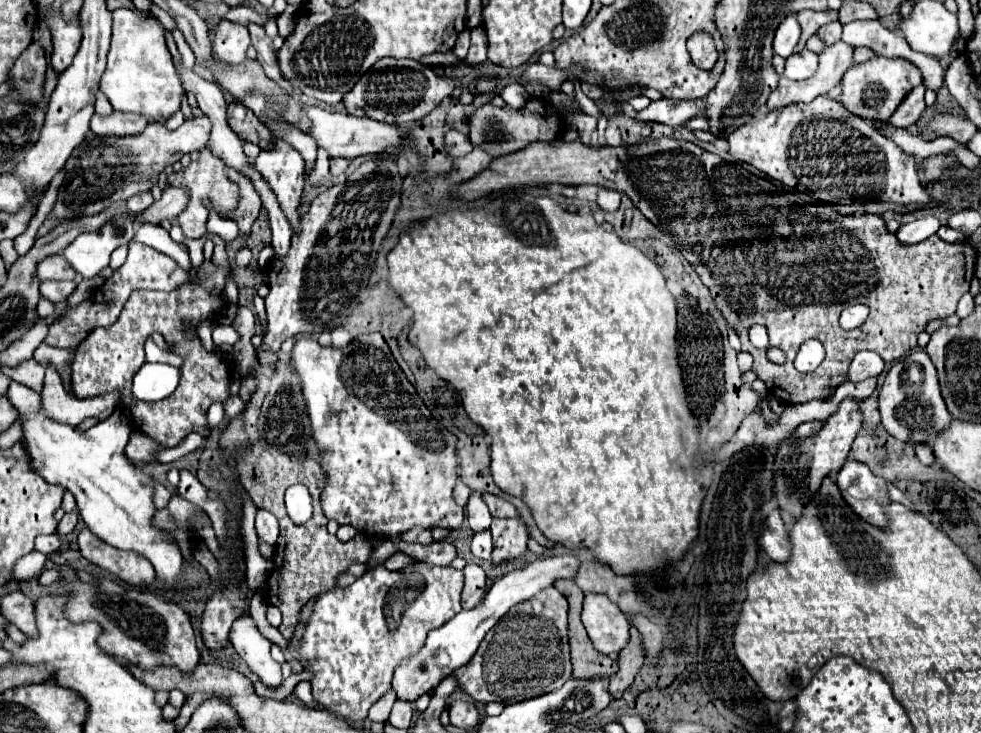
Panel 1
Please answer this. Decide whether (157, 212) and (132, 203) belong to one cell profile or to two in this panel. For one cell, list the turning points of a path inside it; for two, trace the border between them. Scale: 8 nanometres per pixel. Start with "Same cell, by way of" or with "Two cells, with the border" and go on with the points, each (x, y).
Two cells, with the border (130, 214), (134, 214), (136, 217), (138, 217), (138, 215), (143, 215), (143, 212), (146, 212), (156, 201)

